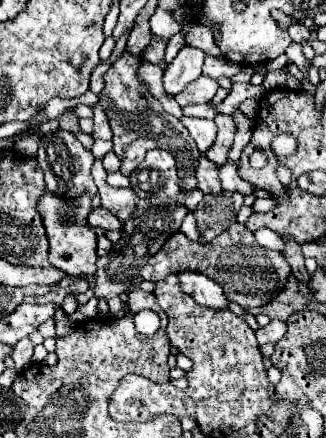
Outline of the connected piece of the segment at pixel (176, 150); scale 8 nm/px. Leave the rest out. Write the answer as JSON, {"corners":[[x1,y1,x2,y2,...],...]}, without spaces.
{"corners":[[122,54,122,58,110,66,110,70,104,74,104,82,106,82,106,88,102,90,100,94,100,104,104,108,104,112,108,114,110,118,110,126,112,126,112,132,114,132,114,154,122,160,122,152,124,152,124,146,128,146,130,142,138,140,138,138,152,138,158,142,158,146,162,150,168,150,174,160,178,162,178,176,180,176,180,188,190,192,190,190,196,190,198,182,196,182,196,166,198,166,198,158,200,158,200,152,190,136,190,132,186,132,184,124,170,116,162,104,148,92,148,88,138,80,136,76,136,70,140,66,140,58,136,56,130,56,130,54]]}

